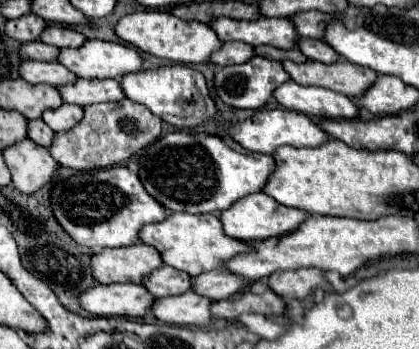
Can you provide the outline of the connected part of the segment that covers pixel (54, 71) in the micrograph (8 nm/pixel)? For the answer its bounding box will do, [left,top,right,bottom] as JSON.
[19,61,79,85]

